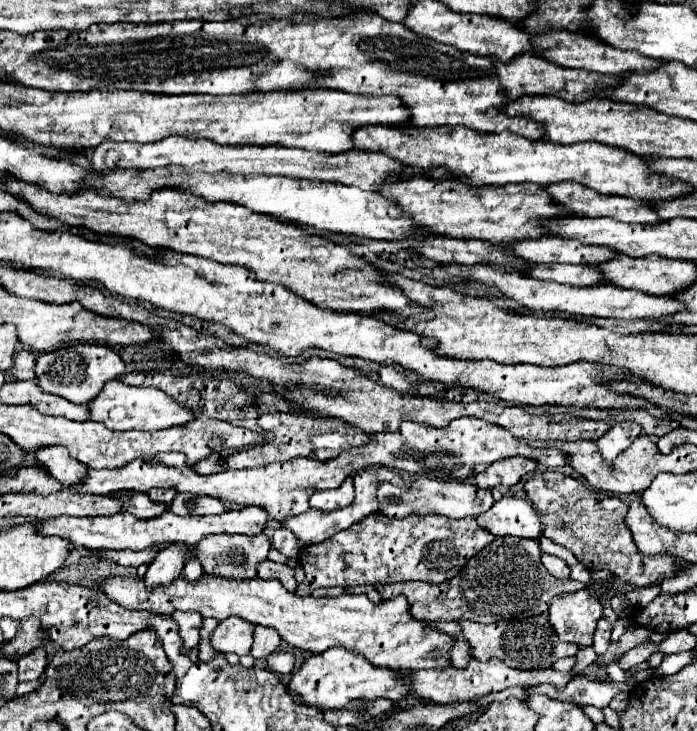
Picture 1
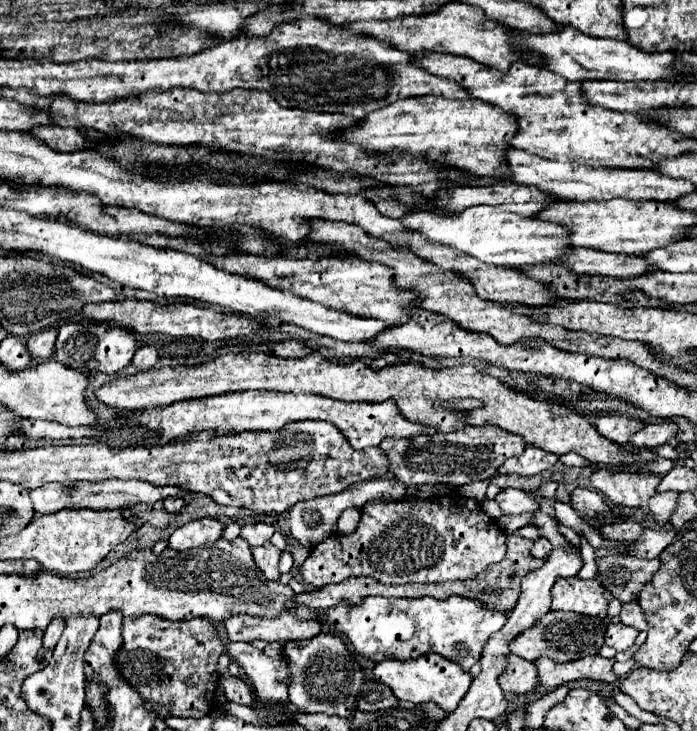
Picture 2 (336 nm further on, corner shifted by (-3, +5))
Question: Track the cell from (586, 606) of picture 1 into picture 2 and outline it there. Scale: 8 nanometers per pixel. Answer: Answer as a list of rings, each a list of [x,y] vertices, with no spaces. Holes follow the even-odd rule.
[[[559,578],[551,590],[551,610],[577,612],[585,616],[601,616],[607,610],[605,588],[597,580]]]

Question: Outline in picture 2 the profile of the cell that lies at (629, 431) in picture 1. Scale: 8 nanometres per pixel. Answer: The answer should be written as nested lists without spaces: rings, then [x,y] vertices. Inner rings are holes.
[[[647,424],[643,430],[635,432],[631,438],[629,438],[629,444],[633,446],[649,446],[649,448],[655,448],[655,446],[661,446],[665,442],[669,442],[669,438],[673,438],[677,432],[677,426],[675,424]]]

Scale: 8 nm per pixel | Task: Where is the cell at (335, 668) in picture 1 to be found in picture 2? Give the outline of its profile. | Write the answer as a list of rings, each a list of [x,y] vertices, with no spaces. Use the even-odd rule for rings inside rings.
[[[427,654],[427,656],[419,656],[419,658],[411,658],[411,660],[385,658],[385,660],[377,662],[371,668],[371,672],[373,672],[373,680],[389,686],[399,700],[409,700],[413,704],[433,700],[447,714],[457,708],[457,704],[467,694],[469,684],[471,684],[469,672],[463,672],[455,662],[443,660],[443,656],[435,656],[435,654]]]

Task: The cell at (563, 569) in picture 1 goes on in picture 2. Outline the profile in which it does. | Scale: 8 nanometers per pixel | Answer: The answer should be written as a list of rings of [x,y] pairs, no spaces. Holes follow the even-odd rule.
[[[539,538],[539,540],[535,540],[535,544],[533,544],[533,548],[531,548],[531,554],[535,556],[535,558],[541,558],[541,560],[547,560],[547,556],[551,554],[551,550],[553,550],[553,546],[551,546],[551,542],[547,540],[547,538]]]

